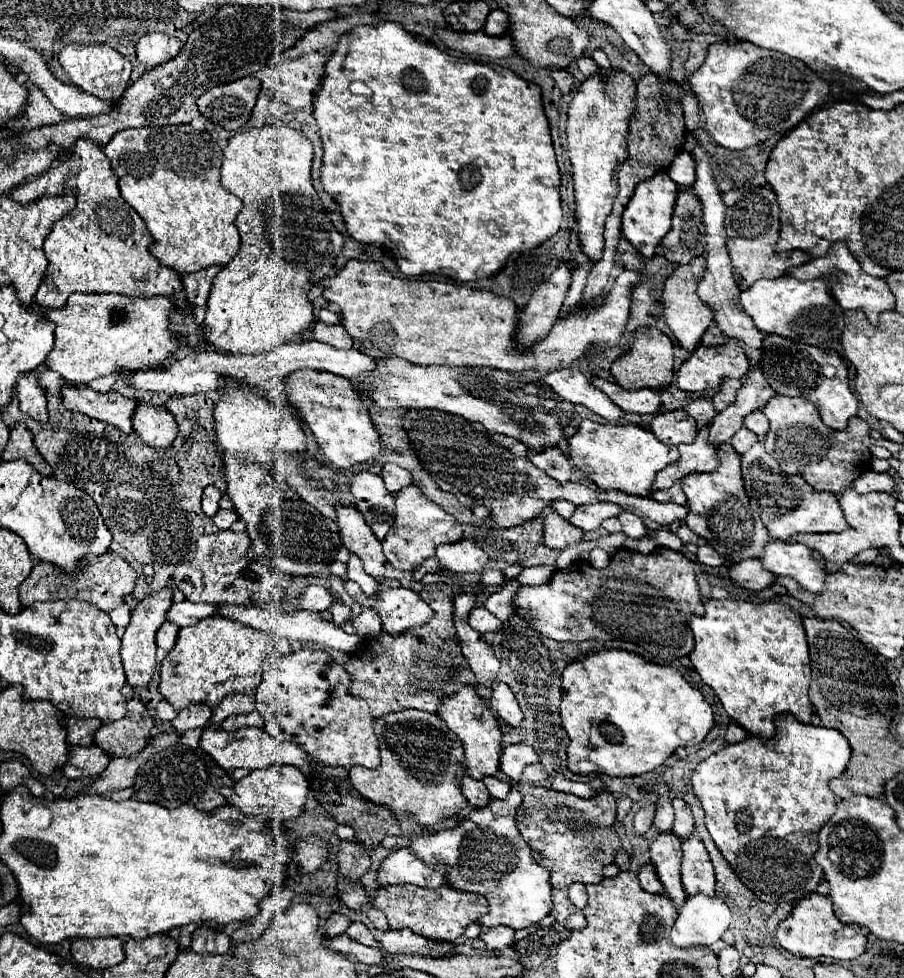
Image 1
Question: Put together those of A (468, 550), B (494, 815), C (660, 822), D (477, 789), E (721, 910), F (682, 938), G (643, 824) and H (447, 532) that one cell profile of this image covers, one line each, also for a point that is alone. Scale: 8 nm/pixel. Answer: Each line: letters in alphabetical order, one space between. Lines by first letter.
A
B
C
D
E F
G
H

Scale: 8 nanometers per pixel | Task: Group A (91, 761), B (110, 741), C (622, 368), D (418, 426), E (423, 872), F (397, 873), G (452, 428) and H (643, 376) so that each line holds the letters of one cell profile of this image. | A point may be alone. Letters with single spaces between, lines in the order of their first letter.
A
B
C H
D G
E F

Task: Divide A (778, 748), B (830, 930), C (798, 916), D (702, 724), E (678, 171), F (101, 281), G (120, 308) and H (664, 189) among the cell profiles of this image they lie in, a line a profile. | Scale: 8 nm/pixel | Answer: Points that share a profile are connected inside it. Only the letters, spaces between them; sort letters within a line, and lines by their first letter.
A
B C
D
E
F
G
H

